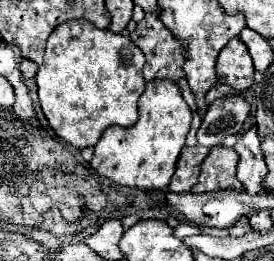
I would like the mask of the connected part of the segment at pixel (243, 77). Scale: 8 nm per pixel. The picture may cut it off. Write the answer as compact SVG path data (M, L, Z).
M233 38L221 50L215 70L217 70L217 80L237 90L237 94L243 94L253 84L253 74L255 74L253 60L249 56L247 46L239 38Z

